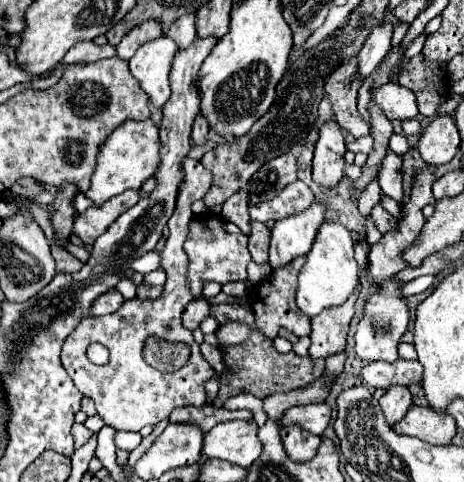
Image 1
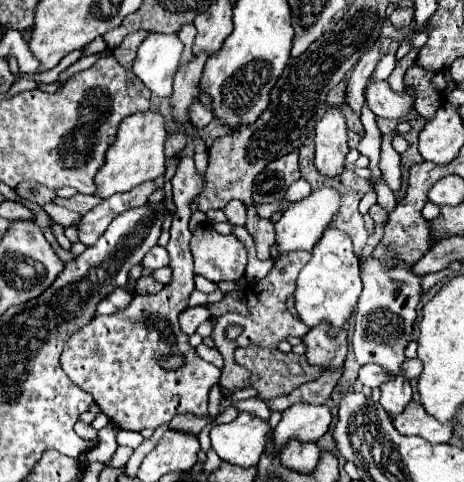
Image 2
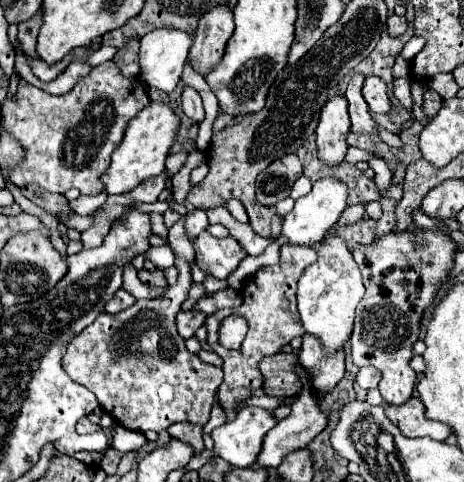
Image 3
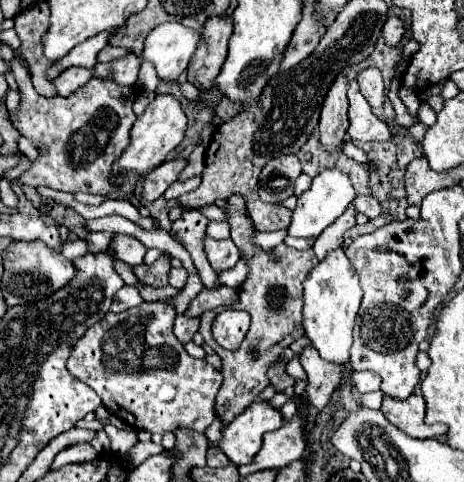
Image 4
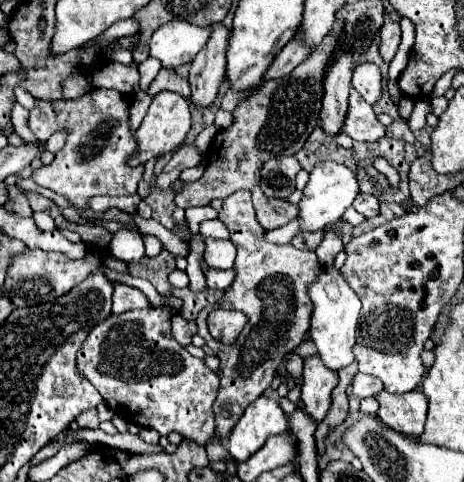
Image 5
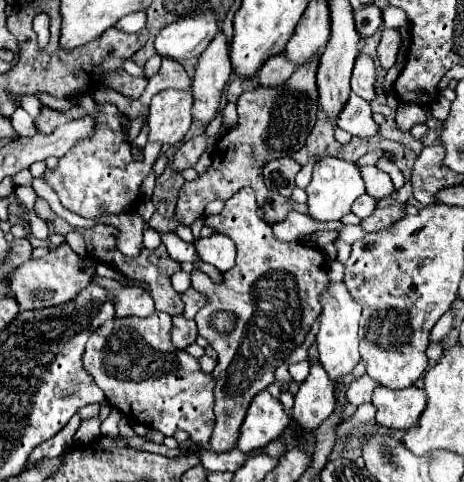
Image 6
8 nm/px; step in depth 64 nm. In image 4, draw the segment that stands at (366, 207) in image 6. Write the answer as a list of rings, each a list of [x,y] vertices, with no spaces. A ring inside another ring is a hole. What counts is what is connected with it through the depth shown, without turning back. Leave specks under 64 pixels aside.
[[[356,196],[356,200],[354,200],[354,208],[356,208],[358,212],[366,214],[368,218],[378,218],[380,212],[382,212],[380,202],[378,202],[376,198],[372,198],[372,196]]]

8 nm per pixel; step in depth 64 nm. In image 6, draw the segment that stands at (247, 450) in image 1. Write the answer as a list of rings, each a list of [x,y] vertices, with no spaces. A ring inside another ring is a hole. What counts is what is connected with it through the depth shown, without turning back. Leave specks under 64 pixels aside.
[[[262,390],[250,404],[248,414],[244,418],[244,424],[240,428],[240,440],[238,440],[238,450],[242,452],[252,452],[254,448],[262,448],[266,446],[270,440],[276,440],[290,424],[290,416],[284,410],[282,402],[278,398],[274,398],[268,390]]]

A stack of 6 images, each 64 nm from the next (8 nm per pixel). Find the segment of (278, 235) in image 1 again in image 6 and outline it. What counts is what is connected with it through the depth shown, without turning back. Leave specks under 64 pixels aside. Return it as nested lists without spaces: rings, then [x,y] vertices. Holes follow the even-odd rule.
[[[328,156],[328,158],[320,160],[314,166],[310,184],[306,186],[310,216],[314,220],[340,220],[342,216],[346,216],[350,212],[354,200],[364,194],[364,188],[366,188],[366,184],[362,180],[360,166],[356,162],[336,158],[336,156]]]

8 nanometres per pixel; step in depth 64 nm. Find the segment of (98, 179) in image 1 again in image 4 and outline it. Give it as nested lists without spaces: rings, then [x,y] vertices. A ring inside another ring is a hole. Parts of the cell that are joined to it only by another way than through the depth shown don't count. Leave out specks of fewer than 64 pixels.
[[[158,94],[148,104],[146,112],[142,116],[138,116],[138,120],[134,122],[134,126],[130,130],[132,142],[124,150],[120,160],[114,164],[114,174],[120,172],[120,168],[124,168],[124,170],[132,170],[132,172],[138,172],[138,174],[146,176],[156,166],[160,166],[168,158],[168,154],[184,140],[186,128],[188,128],[188,118],[182,110],[180,100],[176,96],[170,96],[170,94]]]

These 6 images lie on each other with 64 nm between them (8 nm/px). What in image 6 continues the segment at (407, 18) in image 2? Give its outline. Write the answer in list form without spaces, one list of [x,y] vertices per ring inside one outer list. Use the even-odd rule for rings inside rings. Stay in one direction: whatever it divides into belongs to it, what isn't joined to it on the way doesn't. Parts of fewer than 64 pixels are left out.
[[[384,30],[382,32],[382,40],[378,44],[378,62],[384,70],[390,70],[396,62],[398,56],[398,48],[400,48],[400,32],[394,30]]]

